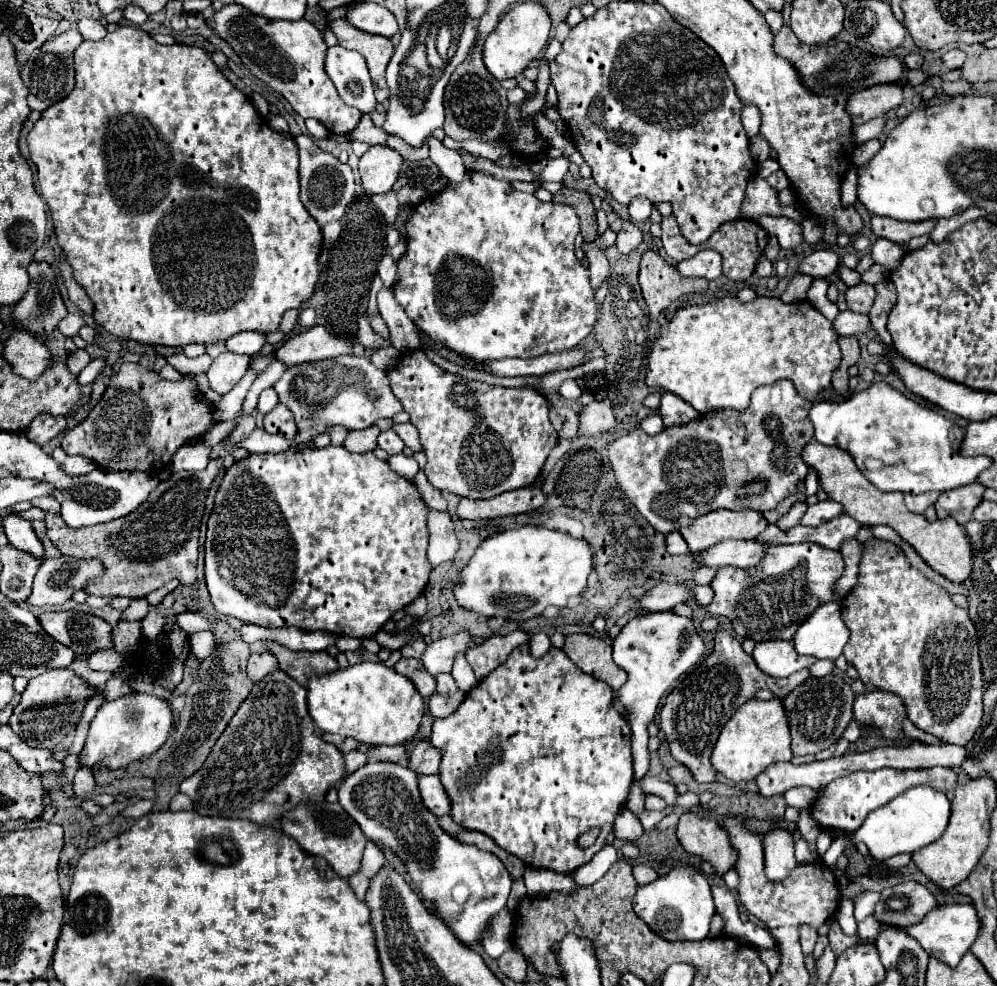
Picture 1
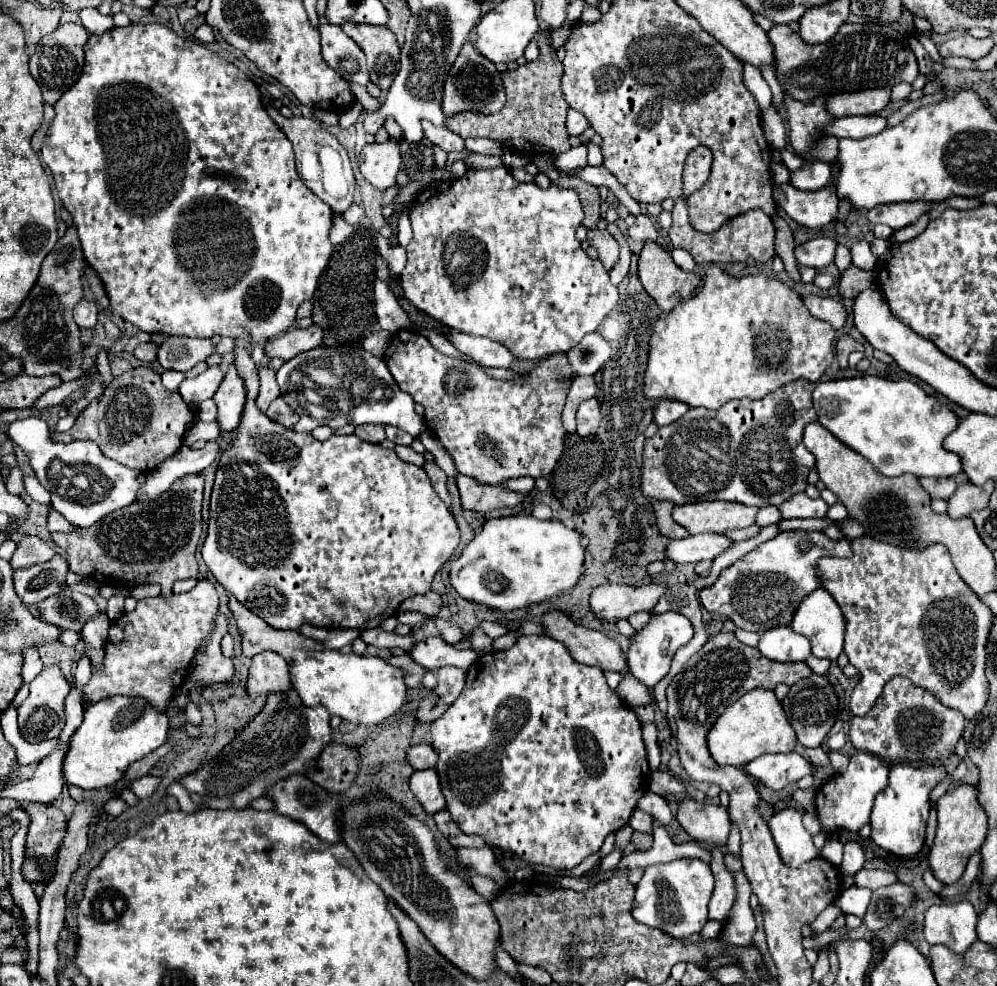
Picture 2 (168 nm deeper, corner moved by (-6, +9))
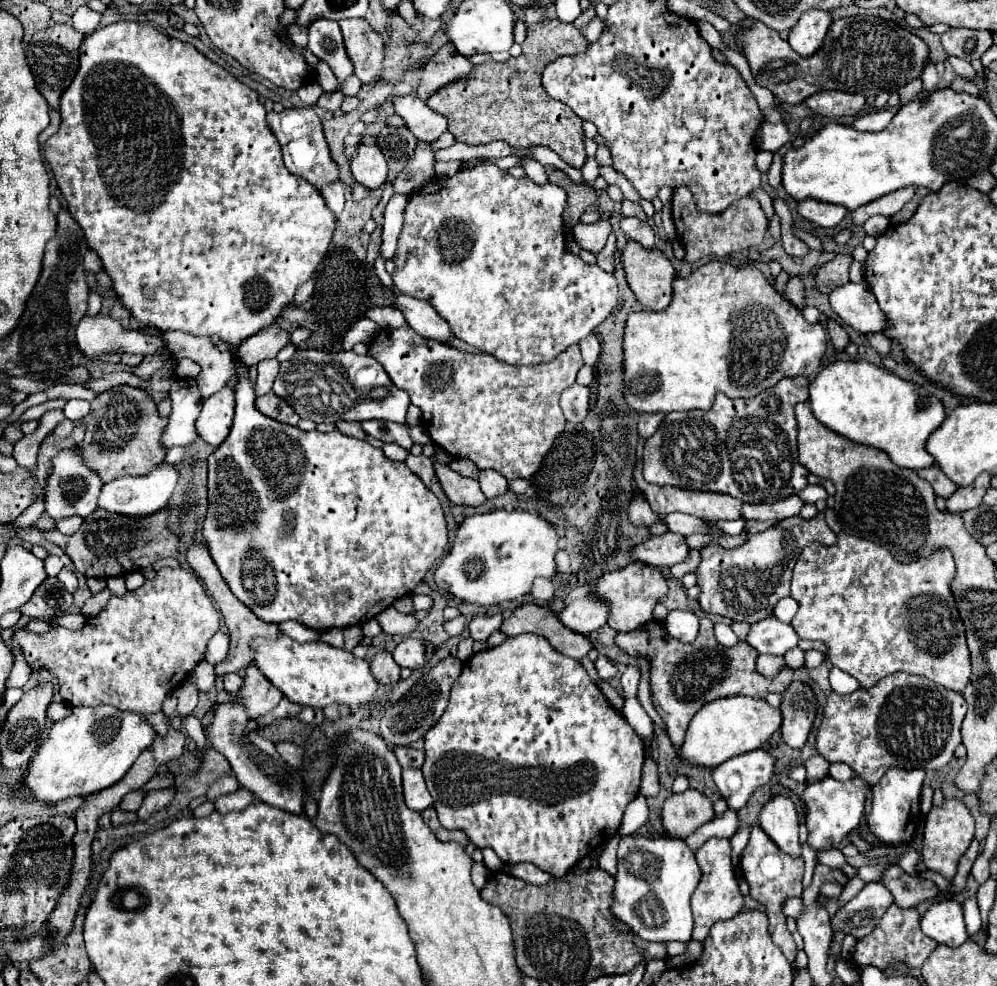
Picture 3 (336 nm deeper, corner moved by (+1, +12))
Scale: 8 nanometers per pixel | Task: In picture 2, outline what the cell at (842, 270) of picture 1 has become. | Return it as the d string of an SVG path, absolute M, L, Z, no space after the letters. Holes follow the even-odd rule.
M838 244L838 248L836 248L836 260L834 260L834 264L838 266L838 270L840 270L840 272L844 272L844 270L846 270L846 266L850 266L850 264L852 264L850 250L848 250L844 244Z

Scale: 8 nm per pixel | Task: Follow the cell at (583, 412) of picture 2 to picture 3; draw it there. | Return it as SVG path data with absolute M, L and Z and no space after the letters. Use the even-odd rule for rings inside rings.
M579 383L571 385L561 393L559 405L569 423L581 423L589 413L589 387L583 387Z

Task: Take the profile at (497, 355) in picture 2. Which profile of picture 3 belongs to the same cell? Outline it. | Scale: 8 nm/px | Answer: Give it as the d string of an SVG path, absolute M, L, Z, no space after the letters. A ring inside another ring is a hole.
M399 293L399 295L395 295L393 305L403 313L407 325L413 331L417 331L419 335L423 335L427 339L443 341L443 343L449 343L451 339L455 339L451 335L447 321L443 317L439 317L437 311L427 301Z

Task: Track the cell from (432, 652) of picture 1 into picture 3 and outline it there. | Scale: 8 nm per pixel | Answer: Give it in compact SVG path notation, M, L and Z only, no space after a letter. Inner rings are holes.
M403 639L395 649L393 649L393 659L401 667L409 669L419 669L425 665L425 647L419 639Z

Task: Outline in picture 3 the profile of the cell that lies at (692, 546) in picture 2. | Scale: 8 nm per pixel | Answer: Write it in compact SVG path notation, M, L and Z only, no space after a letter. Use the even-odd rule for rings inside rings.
M667 531L665 535L651 537L649 541L635 545L631 549L631 559L637 563L653 565L653 567L673 567L689 555L689 547L685 545L685 537Z

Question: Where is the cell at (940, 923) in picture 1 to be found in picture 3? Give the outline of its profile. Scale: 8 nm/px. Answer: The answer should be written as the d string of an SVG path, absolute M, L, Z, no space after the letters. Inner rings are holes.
M953 899L933 903L921 917L921 931L949 947L959 947L969 937L963 921L963 909Z

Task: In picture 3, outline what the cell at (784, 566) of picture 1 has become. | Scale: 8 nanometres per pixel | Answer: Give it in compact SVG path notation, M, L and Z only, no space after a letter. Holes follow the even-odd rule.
M819 511L809 521L799 517L799 515L795 515L795 517L779 521L777 525L773 525L771 529L767 529L763 533L747 535L745 543L735 547L735 549L723 549L717 543L707 543L705 547L699 549L701 563L699 563L697 571L695 571L697 585L701 589L701 593L699 593L701 609L705 613L715 613L715 615L721 615L721 617L729 617L733 621L747 621L747 623L755 623L755 621L761 621L763 617L773 615L775 603L789 595L791 571L793 571L793 565L795 565L795 561L799 557L799 549L803 549L809 541L819 541L823 545L833 545L835 539L837 539L835 533L825 523L825 513Z

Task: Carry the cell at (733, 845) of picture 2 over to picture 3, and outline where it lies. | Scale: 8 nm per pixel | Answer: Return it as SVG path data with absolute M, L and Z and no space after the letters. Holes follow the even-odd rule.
M756 749L715 767L713 779L727 805L739 811L751 799L755 789L771 779L773 767L775 759L767 751Z

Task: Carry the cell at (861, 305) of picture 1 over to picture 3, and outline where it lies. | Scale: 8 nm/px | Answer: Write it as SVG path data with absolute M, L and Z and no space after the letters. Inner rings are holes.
M835 255L831 261L821 265L815 275L815 289L819 293L831 293L835 287L849 283L851 261L853 261L851 255Z

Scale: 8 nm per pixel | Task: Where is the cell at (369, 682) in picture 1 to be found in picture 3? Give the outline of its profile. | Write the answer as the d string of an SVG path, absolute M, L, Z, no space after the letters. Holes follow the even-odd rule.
M279 635L275 639L255 637L251 647L253 663L291 703L321 709L333 703L347 703L351 709L357 709L375 699L379 683L371 675L369 663L353 657L353 653L345 649L337 649L321 641L297 643L287 635Z

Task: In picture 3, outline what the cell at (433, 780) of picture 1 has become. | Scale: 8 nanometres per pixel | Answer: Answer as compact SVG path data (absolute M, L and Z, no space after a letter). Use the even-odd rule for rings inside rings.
M403 769L403 793L405 803L413 811L423 811L433 805L421 769Z

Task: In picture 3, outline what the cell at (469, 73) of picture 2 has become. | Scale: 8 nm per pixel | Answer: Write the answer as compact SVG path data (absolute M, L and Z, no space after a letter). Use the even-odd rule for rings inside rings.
M451 43L443 45L435 55L425 59L423 63L421 79L417 85L419 99L427 101L431 93L435 93L439 87L451 83L457 77L465 77L471 71L471 67L473 63L467 57L459 55Z

